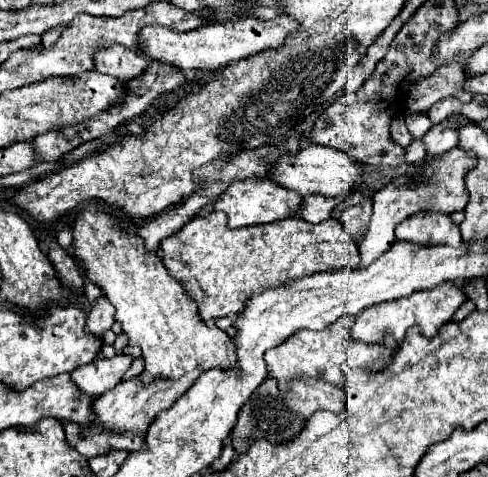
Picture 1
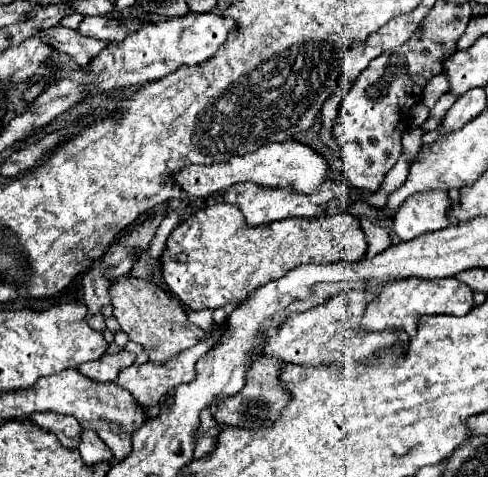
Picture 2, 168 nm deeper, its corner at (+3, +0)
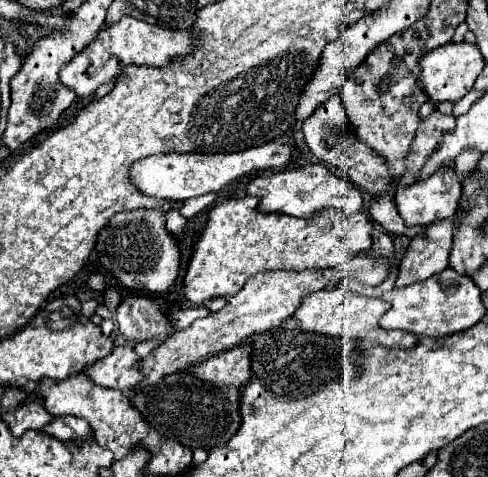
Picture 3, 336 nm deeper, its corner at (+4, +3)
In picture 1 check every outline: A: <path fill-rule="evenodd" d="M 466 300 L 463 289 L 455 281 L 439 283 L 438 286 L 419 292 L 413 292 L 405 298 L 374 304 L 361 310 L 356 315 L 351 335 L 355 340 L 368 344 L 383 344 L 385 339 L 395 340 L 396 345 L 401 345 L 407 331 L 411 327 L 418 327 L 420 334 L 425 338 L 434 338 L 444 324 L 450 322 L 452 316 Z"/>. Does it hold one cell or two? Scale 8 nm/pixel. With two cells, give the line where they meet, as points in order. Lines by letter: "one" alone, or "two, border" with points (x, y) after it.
A: one

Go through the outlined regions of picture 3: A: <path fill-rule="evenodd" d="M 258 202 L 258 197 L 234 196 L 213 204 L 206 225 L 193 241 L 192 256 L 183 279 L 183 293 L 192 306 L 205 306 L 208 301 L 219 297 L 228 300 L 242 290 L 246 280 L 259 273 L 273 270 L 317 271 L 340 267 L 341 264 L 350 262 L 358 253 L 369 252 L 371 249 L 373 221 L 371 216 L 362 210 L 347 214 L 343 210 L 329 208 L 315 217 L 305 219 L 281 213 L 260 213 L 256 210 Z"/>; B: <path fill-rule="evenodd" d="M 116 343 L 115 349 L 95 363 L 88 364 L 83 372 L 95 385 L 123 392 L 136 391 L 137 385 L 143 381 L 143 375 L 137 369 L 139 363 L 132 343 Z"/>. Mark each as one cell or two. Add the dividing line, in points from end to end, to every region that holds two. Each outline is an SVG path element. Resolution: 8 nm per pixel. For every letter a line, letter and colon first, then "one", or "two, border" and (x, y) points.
A: one
B: one

